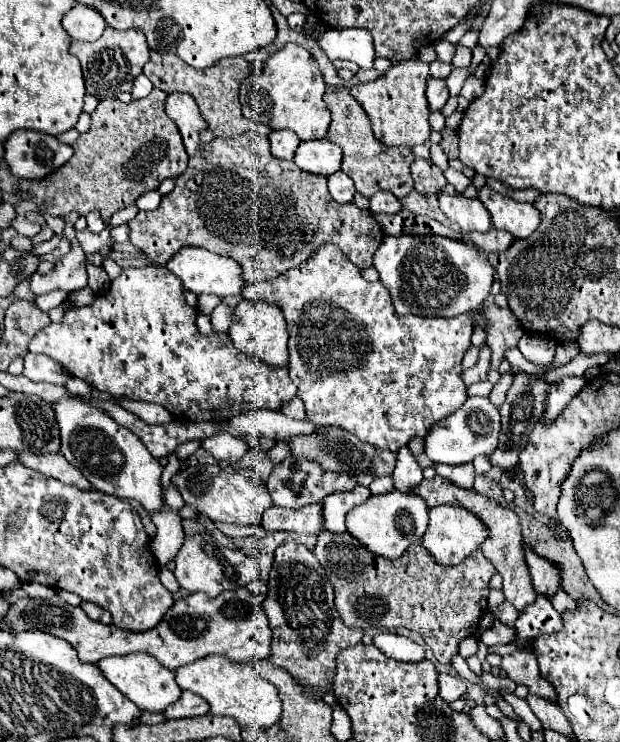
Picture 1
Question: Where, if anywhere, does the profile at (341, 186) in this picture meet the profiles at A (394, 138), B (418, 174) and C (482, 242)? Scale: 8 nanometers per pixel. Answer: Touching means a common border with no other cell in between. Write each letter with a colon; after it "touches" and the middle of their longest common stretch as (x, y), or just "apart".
A: apart
B: apart
C: apart

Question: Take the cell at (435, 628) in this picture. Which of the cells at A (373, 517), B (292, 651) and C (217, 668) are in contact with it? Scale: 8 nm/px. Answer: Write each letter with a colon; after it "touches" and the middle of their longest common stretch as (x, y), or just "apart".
A: touches (375, 552)
B: touches (334, 594)
C: apart

